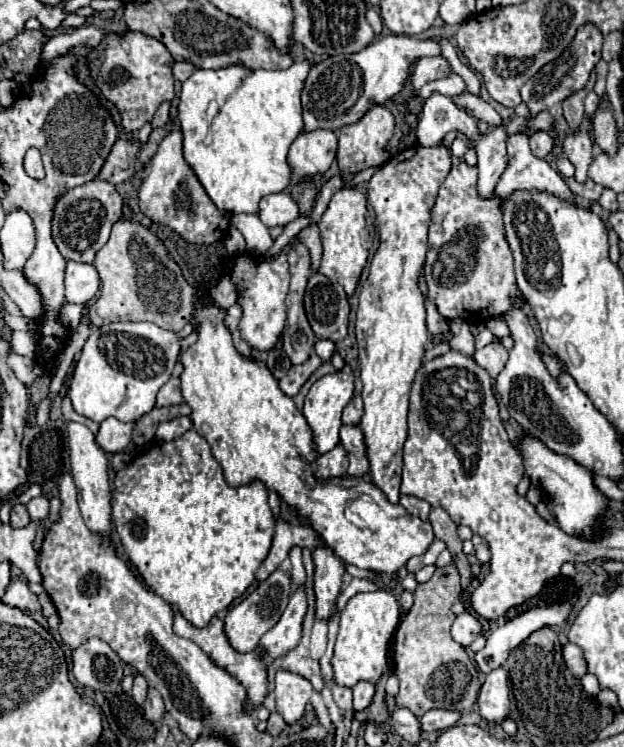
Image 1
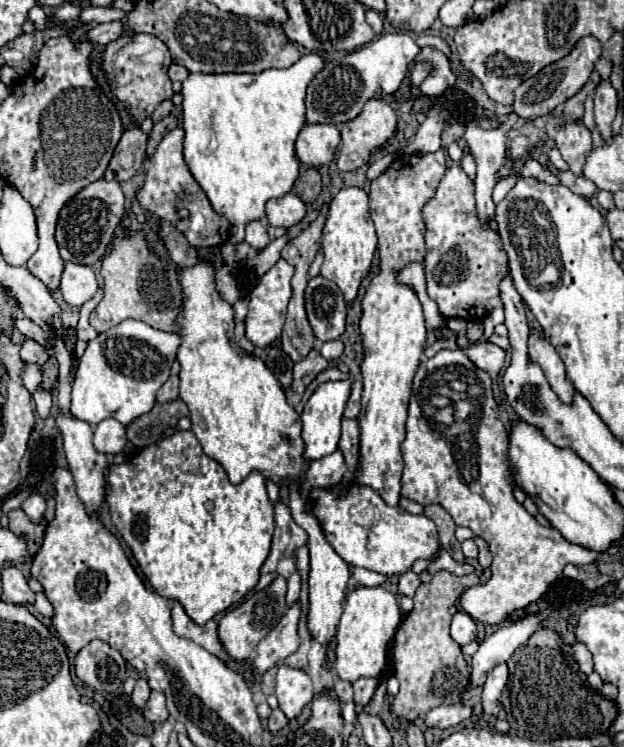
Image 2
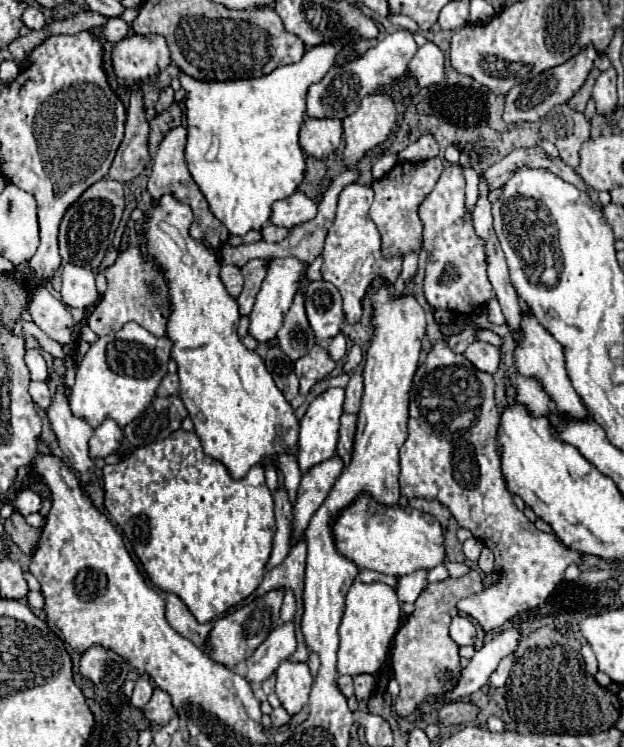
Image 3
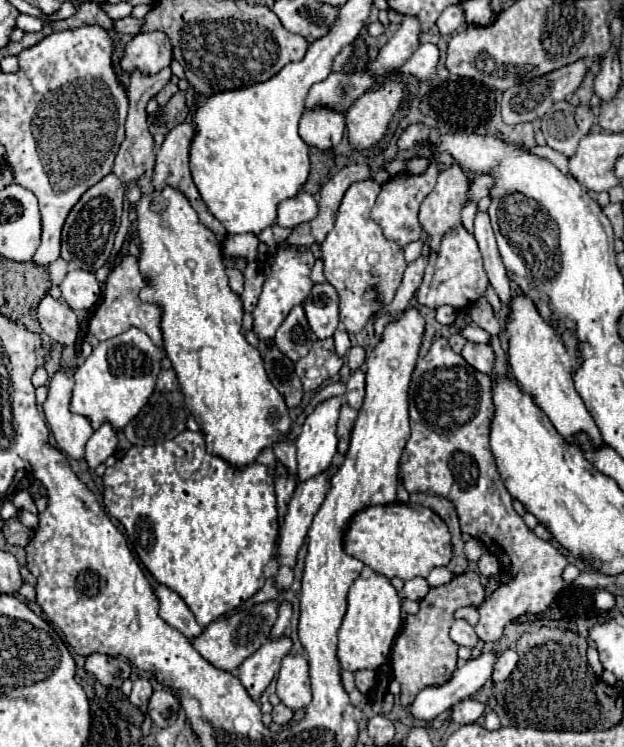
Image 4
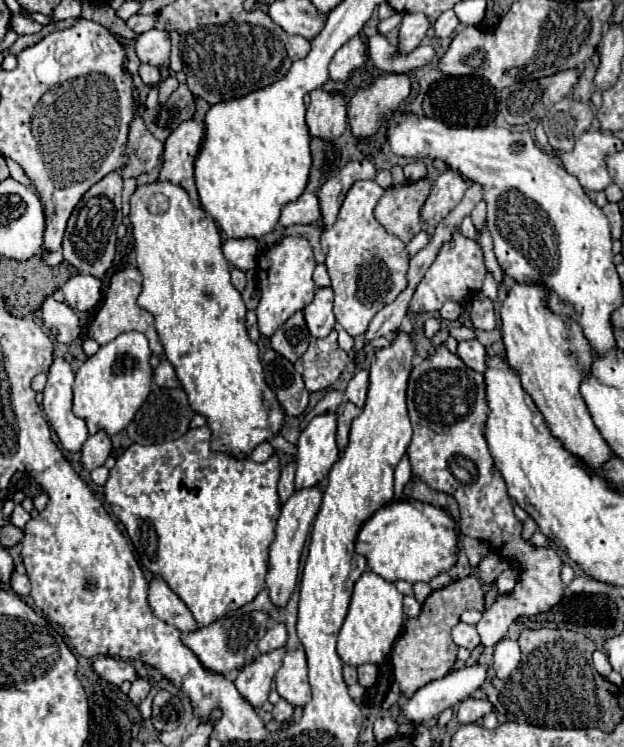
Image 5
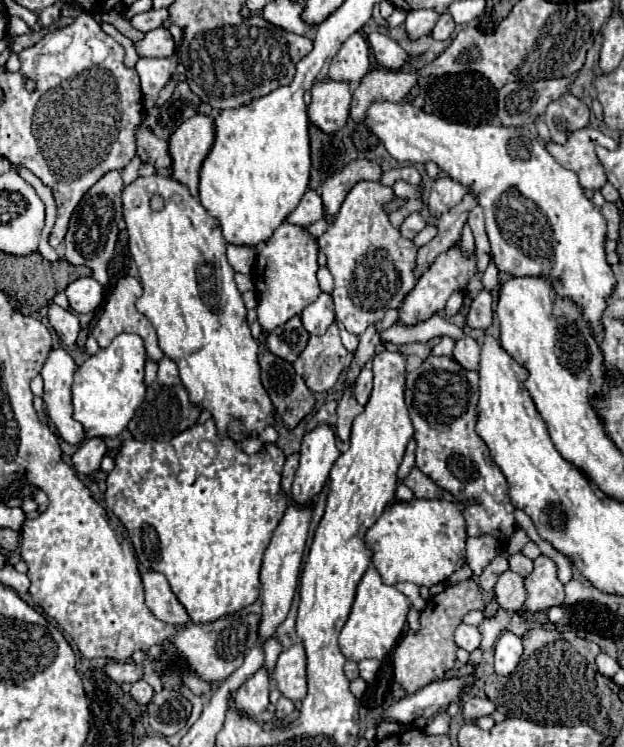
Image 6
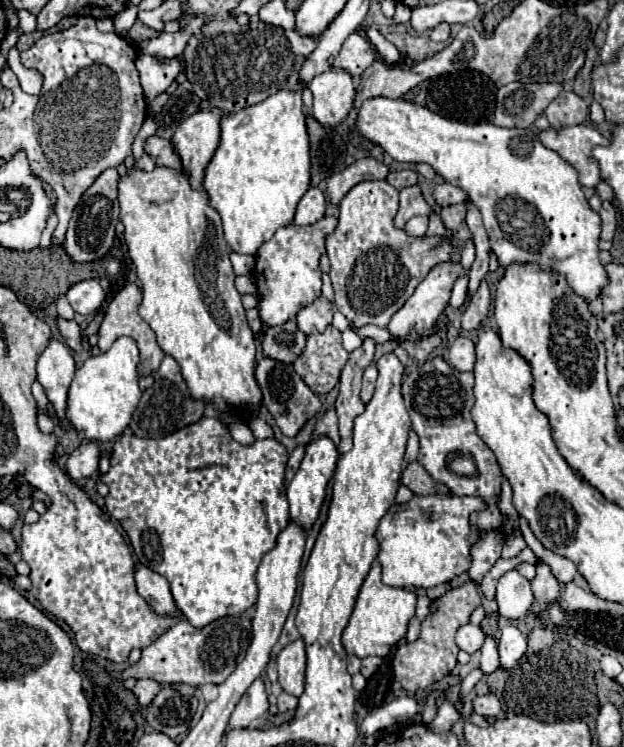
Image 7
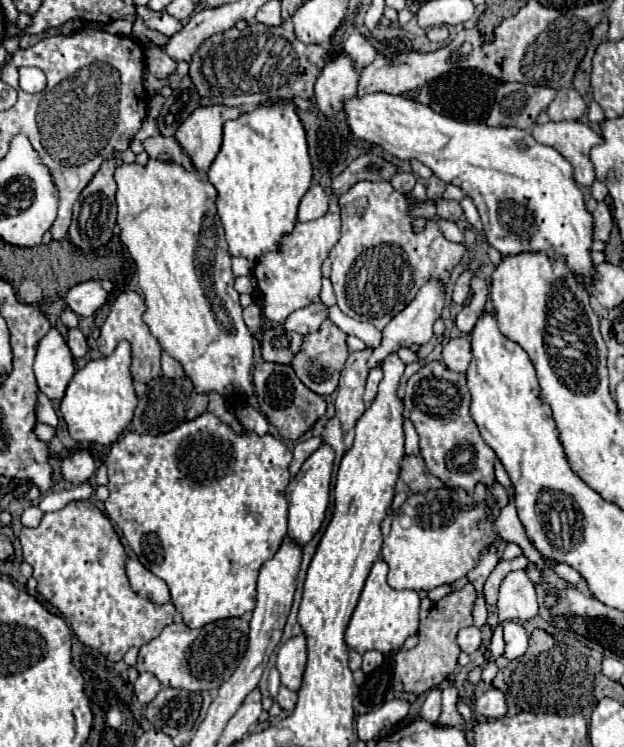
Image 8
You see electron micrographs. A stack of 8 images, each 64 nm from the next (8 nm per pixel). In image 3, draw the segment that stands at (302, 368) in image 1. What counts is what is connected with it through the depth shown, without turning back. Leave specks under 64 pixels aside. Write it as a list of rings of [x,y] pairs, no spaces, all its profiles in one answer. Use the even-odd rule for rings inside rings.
[[[316,344],[306,356],[296,360],[296,376],[300,380],[300,394],[306,394],[318,380],[326,378],[334,370],[334,362],[328,358],[326,348]]]

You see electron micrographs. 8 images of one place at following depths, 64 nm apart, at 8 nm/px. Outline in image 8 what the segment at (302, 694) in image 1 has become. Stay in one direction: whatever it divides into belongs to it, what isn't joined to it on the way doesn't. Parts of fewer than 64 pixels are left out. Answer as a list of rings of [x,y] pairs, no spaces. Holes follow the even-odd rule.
[[[302,634],[290,638],[278,650],[276,668],[280,672],[282,686],[298,692],[300,684],[302,684],[302,674],[306,668],[306,638]]]

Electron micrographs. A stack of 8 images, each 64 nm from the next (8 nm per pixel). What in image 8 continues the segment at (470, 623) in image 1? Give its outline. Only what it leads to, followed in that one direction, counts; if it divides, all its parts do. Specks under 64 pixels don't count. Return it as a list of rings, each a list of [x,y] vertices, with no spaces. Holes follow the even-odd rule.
[[[466,626],[458,632],[458,646],[462,648],[462,652],[466,654],[472,654],[480,648],[482,644],[482,634],[480,634],[480,628],[476,626]]]

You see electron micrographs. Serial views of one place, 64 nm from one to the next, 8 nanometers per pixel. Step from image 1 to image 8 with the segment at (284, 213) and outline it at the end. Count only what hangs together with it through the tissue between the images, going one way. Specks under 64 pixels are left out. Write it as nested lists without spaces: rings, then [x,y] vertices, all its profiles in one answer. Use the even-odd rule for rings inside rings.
[[[314,184],[302,198],[298,206],[298,222],[310,222],[328,212],[328,194]]]

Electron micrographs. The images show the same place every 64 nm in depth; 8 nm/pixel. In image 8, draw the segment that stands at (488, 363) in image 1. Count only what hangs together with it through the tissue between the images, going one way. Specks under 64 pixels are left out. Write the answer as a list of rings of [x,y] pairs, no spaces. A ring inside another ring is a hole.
[[[452,338],[442,352],[444,364],[454,370],[454,372],[466,372],[472,360],[472,348],[470,348],[470,340],[468,338]]]

